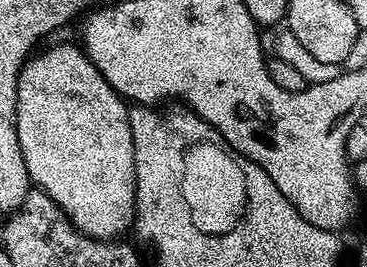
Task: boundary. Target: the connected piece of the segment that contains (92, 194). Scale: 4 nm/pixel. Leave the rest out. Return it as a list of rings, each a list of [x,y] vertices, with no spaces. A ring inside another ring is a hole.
[[[77,43],[58,44],[55,48],[46,48],[42,53],[31,55],[23,64],[18,75],[16,86],[16,134],[20,138],[20,150],[24,154],[24,166],[30,175],[31,185],[37,191],[48,194],[52,202],[56,202],[66,213],[70,223],[94,240],[118,240],[125,234],[136,220],[134,211],[134,143],[132,142],[132,126],[130,125],[130,108],[127,101],[118,95],[118,91],[109,84],[96,70],[96,66],[88,59],[85,51]]]

